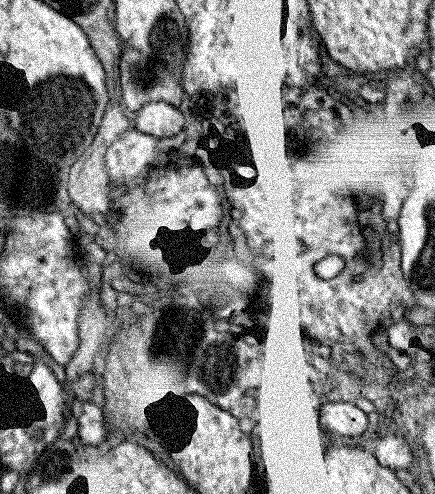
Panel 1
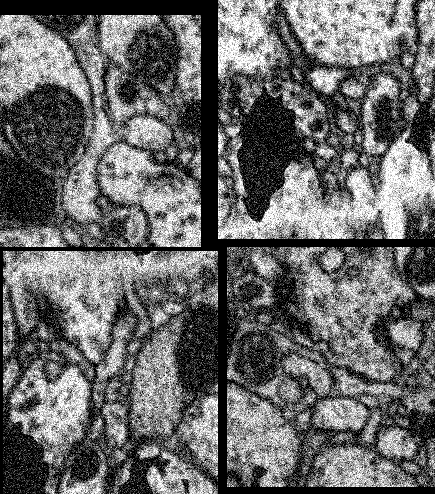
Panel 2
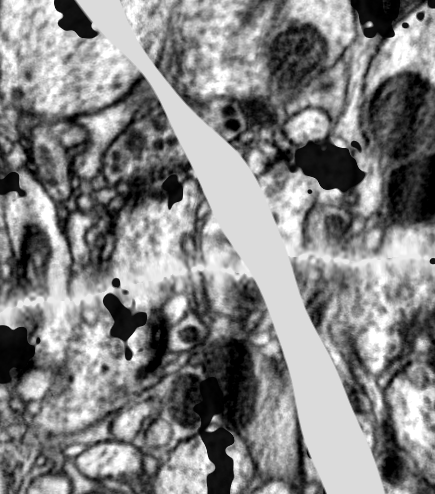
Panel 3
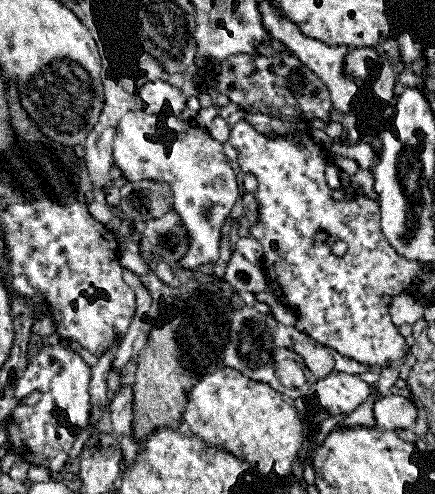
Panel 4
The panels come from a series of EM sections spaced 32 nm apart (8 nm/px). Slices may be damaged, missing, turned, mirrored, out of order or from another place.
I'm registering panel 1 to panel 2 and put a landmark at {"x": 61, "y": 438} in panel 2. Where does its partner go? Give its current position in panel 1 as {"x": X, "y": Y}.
{"x": 33, "y": 439}

